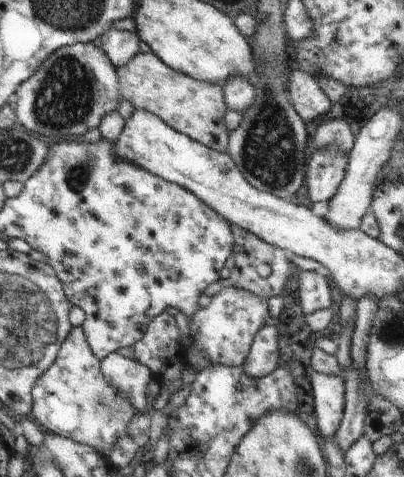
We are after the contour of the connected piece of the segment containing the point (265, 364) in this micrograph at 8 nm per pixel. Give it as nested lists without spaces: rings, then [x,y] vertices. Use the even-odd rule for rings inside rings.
[[[264,325],[254,335],[242,369],[248,377],[254,377],[254,379],[266,377],[278,367],[278,355],[280,355],[278,329]]]

